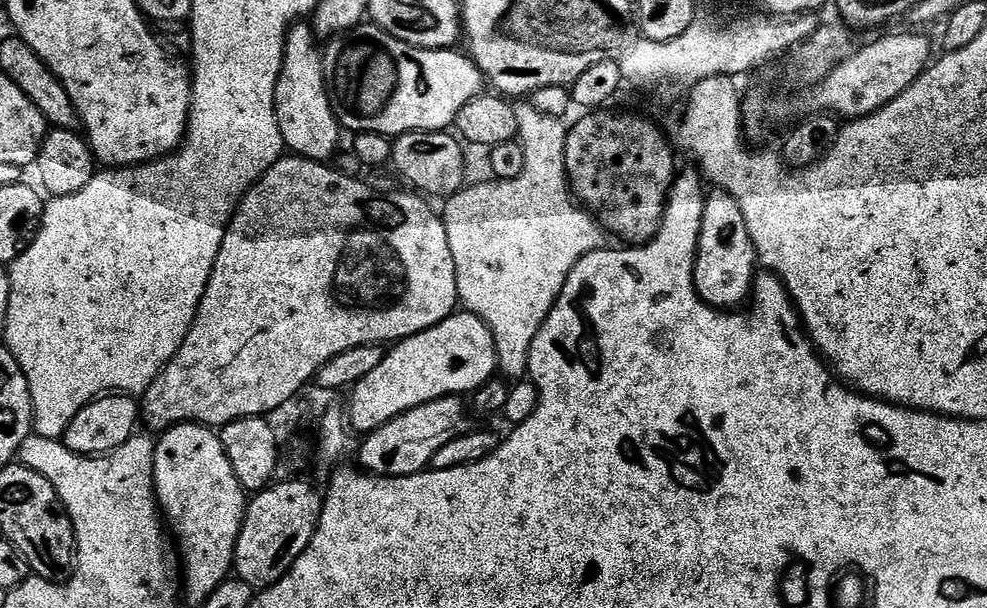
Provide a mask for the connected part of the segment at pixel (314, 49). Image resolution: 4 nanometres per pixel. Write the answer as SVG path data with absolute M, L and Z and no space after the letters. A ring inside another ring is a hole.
M297 22L289 28L284 43L282 70L278 74L276 83L276 117L278 118L278 130L282 130L284 147L289 153L304 156L308 160L328 162L331 161L331 156L335 154L336 147L340 144L342 129L340 119L336 116L336 111L332 109L332 100L328 96L322 48L316 43L318 43L318 37L311 23Z

